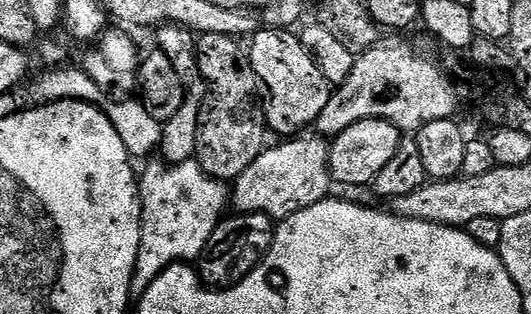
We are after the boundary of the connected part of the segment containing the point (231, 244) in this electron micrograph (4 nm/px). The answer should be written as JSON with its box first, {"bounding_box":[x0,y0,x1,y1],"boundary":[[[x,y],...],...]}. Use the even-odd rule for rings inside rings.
{"bounding_box":[198,212,277,287],"boundary":[[[237,212],[236,217],[225,216],[218,223],[214,235],[210,235],[210,243],[202,251],[198,262],[201,281],[209,287],[227,287],[237,285],[268,254],[272,240],[276,234],[277,222],[264,213]]]}

